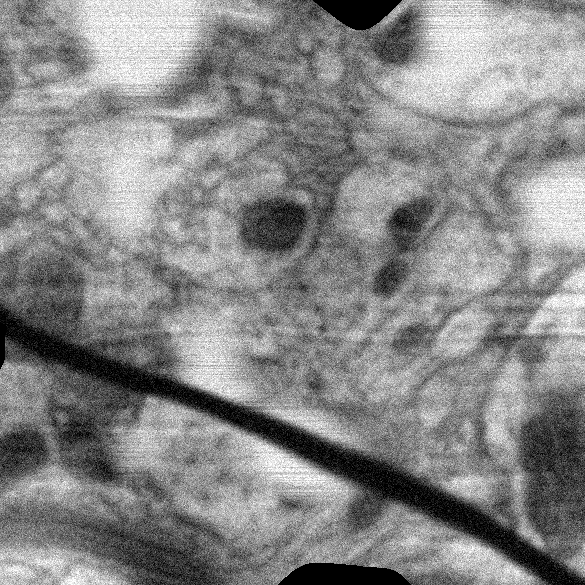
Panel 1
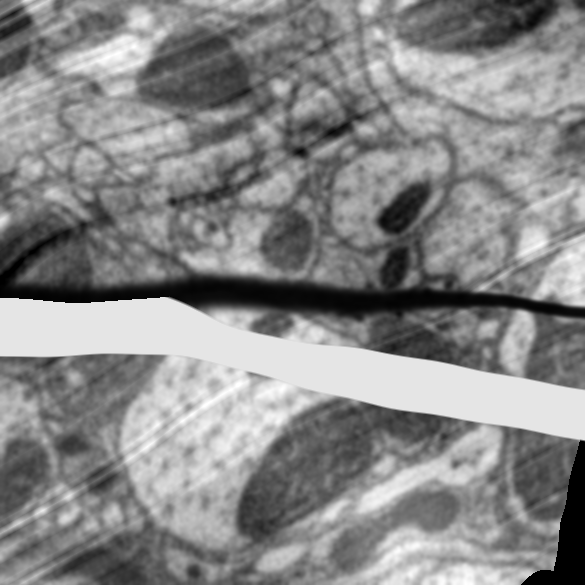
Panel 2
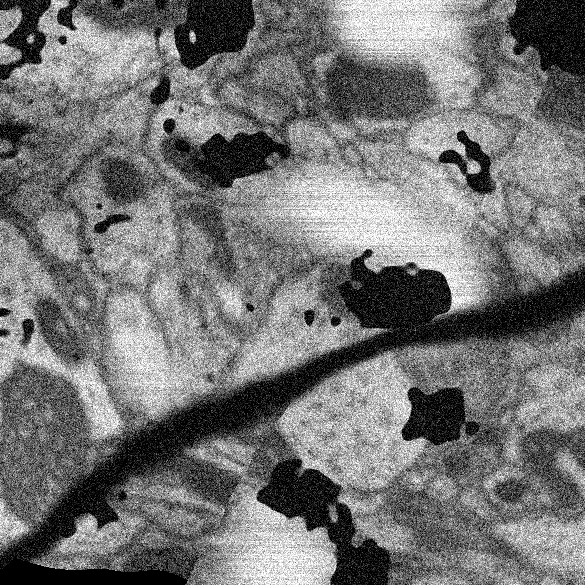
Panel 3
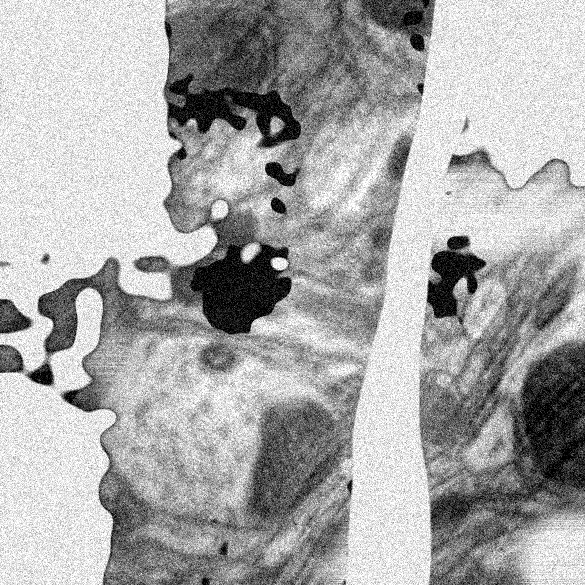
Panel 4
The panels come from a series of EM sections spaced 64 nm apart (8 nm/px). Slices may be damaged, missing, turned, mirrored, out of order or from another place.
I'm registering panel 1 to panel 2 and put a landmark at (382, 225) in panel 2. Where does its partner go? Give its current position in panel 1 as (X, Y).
(395, 221)

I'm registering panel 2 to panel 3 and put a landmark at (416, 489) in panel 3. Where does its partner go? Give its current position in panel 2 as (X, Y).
(129, 513)

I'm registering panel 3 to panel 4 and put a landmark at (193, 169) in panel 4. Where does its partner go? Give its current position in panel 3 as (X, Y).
(360, 166)

